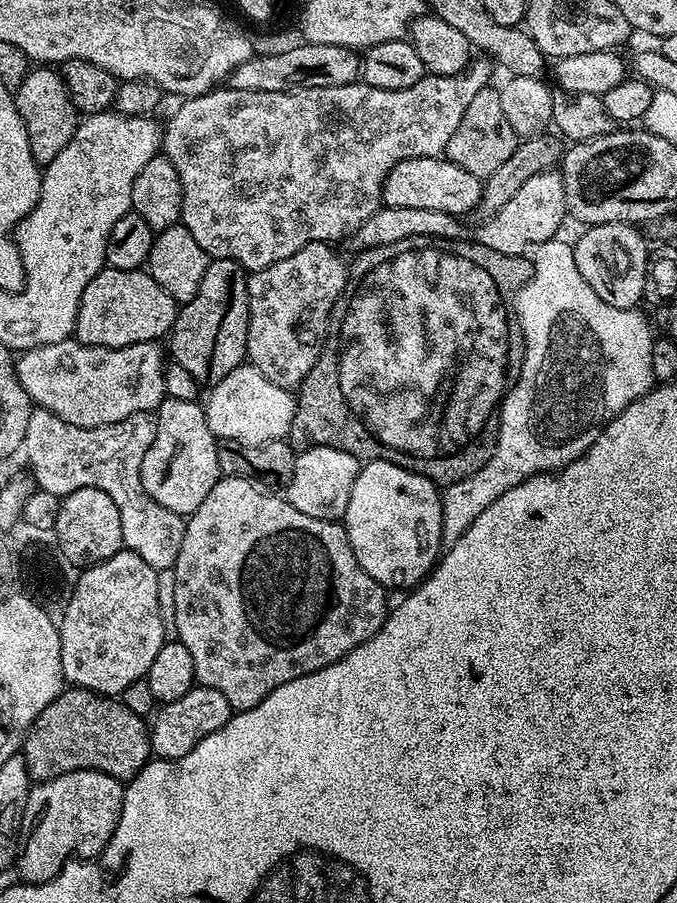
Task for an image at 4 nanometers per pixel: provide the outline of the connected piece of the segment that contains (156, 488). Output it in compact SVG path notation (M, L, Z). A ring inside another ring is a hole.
M164 399L154 413L156 433L154 442L150 442L150 450L146 450L146 458L142 458L140 477L142 486L158 506L166 506L166 510L174 510L174 514L185 518L191 516L206 494L214 490L214 486L221 478L221 470L218 466L217 439L208 428L208 420L204 416L204 409L196 400L169 400Z

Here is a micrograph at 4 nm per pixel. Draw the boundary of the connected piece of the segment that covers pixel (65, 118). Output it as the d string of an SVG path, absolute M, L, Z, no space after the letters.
M36 66L22 78L22 86L14 89L16 109L26 126L30 138L30 154L34 154L37 165L47 166L58 158L60 151L74 138L78 123L78 109L64 84L64 77L55 67Z

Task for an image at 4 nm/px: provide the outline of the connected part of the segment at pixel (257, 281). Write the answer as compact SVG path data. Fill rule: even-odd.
M313 242L302 246L290 258L274 262L265 268L257 268L248 276L248 347L247 359L255 368L262 370L274 386L289 390L299 389L300 383L310 374L314 362L318 362L324 341L328 338L328 322L332 319L332 307L336 299L344 293L344 284L348 281L346 264L336 257L331 243Z

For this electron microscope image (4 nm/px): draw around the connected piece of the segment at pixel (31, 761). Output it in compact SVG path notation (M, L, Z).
M68 686L30 725L22 755L29 776L36 782L82 770L110 774L115 780L127 782L143 770L152 756L149 731L145 717L134 714L123 699Z

